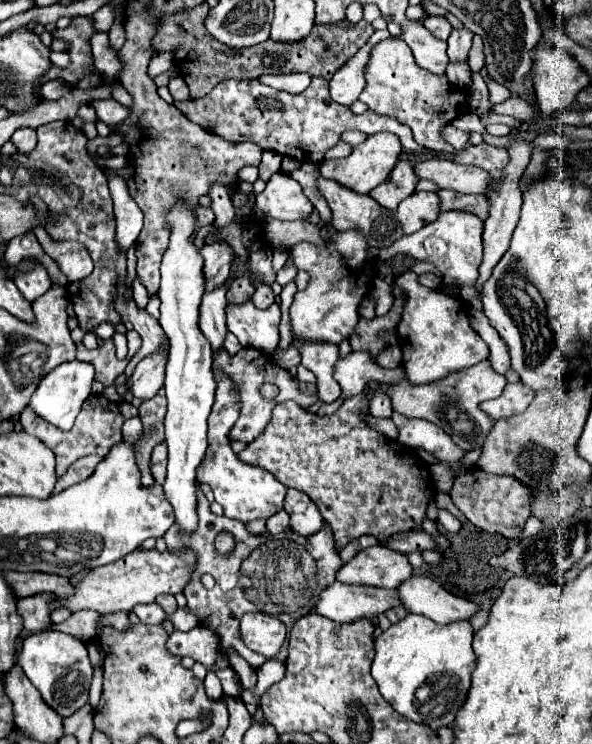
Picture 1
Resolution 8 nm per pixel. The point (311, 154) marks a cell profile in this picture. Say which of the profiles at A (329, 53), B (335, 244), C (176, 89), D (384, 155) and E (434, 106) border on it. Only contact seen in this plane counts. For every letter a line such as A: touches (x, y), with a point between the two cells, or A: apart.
A: touches (222, 81)
B: apart
C: touches (183, 100)
D: touches (391, 133)
E: touches (401, 123)

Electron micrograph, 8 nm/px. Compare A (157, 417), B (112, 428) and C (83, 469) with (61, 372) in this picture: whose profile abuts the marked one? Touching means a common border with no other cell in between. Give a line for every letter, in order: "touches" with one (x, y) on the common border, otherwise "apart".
A: apart
B: touches (56, 425)
C: apart

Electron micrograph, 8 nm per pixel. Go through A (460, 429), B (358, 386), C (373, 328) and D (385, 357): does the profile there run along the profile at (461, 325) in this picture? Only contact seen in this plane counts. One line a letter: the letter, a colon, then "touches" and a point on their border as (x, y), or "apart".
A: touches (444, 375)
B: touches (403, 371)
C: touches (402, 312)
D: touches (401, 354)

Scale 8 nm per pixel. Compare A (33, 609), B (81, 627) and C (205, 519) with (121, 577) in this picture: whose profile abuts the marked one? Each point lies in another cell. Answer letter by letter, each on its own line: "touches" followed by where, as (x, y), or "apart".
A: touches (49, 603)
B: touches (88, 610)
C: touches (195, 565)

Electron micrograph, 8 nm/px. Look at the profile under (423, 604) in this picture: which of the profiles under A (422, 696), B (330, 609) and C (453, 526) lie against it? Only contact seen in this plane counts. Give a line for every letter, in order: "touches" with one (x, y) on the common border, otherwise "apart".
A: touches (436, 621)
B: touches (398, 595)
C: apart

